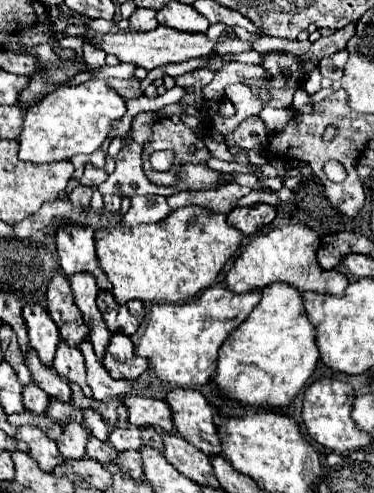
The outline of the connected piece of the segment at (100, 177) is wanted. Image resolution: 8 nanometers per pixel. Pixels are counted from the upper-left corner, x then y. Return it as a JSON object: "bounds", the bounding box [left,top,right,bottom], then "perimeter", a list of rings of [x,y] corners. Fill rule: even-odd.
{"bounds":[79,163,108,187],"perimeter":[[[87,163],[87,165],[85,165],[85,173],[83,173],[83,177],[79,179],[79,183],[83,183],[83,185],[89,187],[98,187],[101,183],[106,181],[107,178],[108,174],[104,168],[95,167],[95,165]]]}

